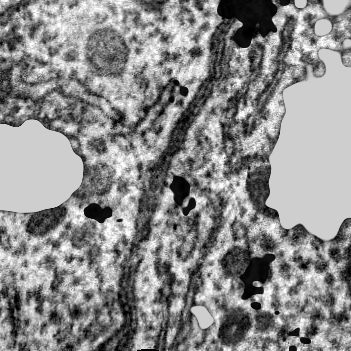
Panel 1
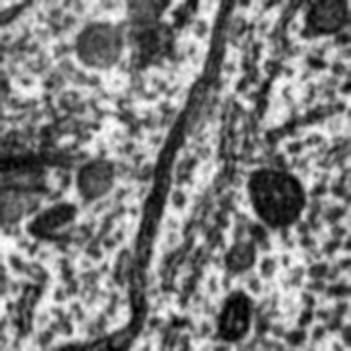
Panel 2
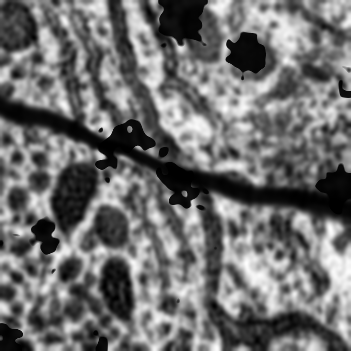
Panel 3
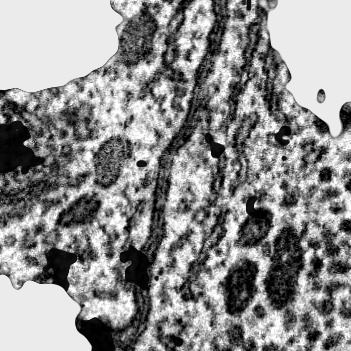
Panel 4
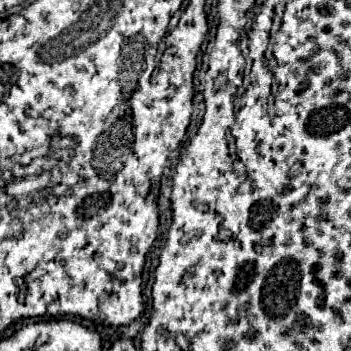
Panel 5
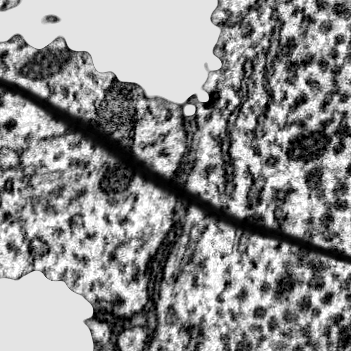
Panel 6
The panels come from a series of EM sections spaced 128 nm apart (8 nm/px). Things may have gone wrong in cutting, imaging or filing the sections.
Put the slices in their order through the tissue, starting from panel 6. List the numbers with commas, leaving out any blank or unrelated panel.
6, 5, 4, 3, 2, 1

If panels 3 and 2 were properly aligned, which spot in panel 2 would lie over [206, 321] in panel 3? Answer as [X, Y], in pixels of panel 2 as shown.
[147, 332]

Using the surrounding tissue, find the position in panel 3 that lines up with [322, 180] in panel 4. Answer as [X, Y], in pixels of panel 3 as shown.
[35, 156]

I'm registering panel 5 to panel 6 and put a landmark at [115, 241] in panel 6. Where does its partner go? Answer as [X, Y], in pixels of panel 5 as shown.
[110, 253]

